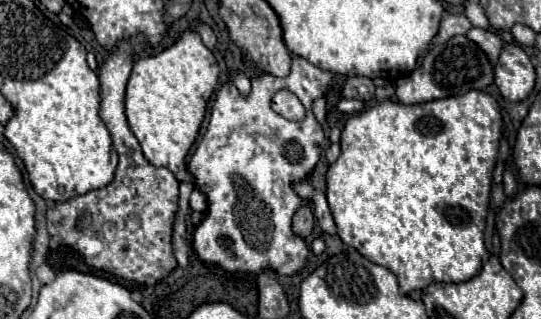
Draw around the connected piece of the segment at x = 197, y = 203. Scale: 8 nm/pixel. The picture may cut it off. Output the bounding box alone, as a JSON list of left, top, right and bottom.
[189,189,207,211]

